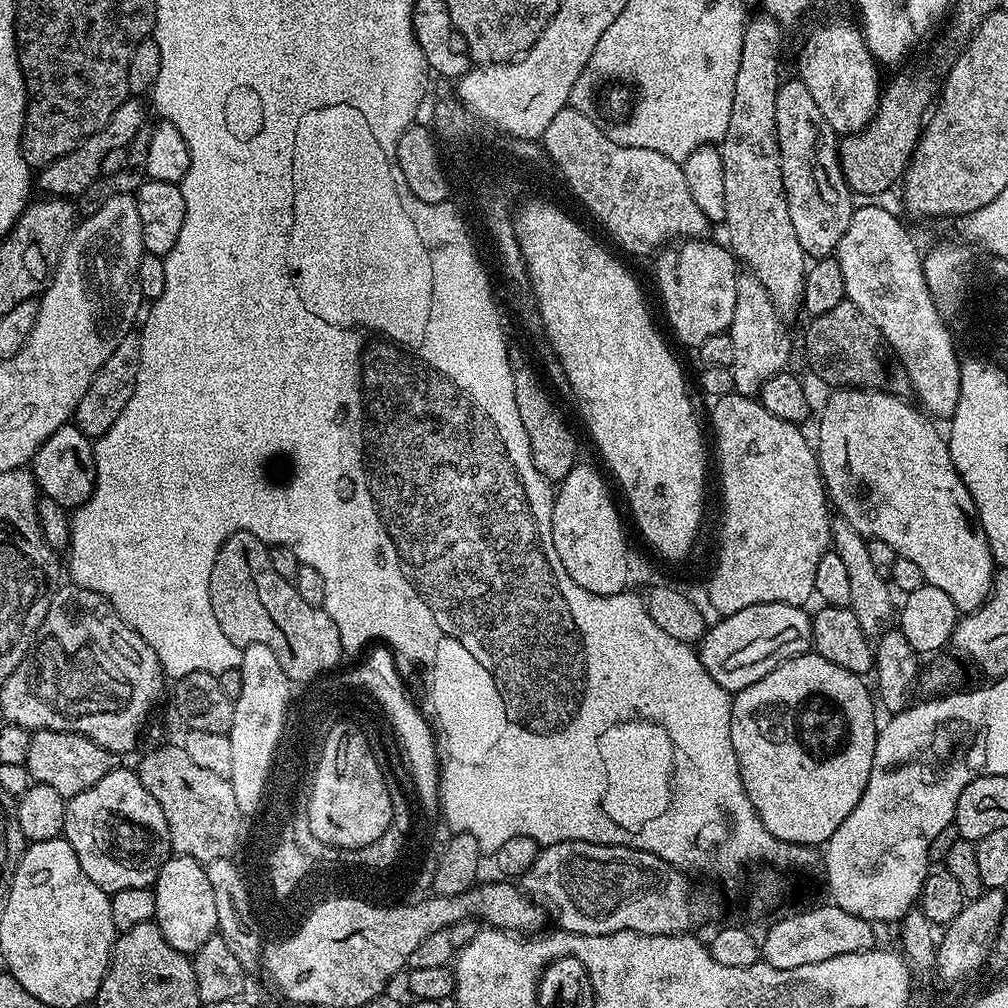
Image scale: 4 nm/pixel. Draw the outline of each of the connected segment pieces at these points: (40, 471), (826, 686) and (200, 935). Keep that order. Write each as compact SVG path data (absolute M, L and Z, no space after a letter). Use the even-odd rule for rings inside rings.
M75 423L63 424L32 455L30 471L36 480L37 489L47 499L54 501L59 508L75 510L84 505L96 485L93 441Z
M809 650L803 656L782 662L766 678L758 678L758 682L733 695L730 742L738 758L742 786L758 818L762 818L762 826L776 840L823 846L830 834L846 822L850 810L858 806L858 798L862 798L862 790L866 790L870 778L878 731L878 708L869 685L867 688L864 683L850 670L842 670L842 666L834 666L834 662Z
M169 855L156 875L154 885L156 893L156 918L154 923L162 930L162 938L174 946L174 950L185 954L194 954L211 936L217 935L217 908L214 907L213 889L210 887L207 870L199 866L198 860L189 856Z

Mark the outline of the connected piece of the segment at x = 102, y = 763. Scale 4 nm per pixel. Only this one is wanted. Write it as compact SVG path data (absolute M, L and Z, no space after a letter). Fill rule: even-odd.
M43 728L32 732L30 754L26 754L24 765L35 783L50 786L58 790L58 794L71 798L82 794L82 790L90 790L90 786L95 786L101 778L106 778L106 774L113 772L118 767L118 756L77 732Z

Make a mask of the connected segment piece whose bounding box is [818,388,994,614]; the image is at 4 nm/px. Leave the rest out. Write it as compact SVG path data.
M842 388L833 391L831 394L833 396L825 402L824 409L820 412L818 457L827 497L831 507L838 513L839 519L844 520L850 526L854 526L854 530L858 530L858 534L862 534L868 540L886 542L886 546L893 548L897 556L910 558L910 562L916 563L918 570L922 570L925 584L933 584L938 586L938 590L950 594L950 598L954 598L956 607L961 613L967 614L976 608L981 608L988 601L988 597L991 596L994 583L992 547L980 525L980 519L974 506L974 498L970 494L970 490L962 482L962 478L950 458L945 433L941 429L939 432L932 425L935 423L915 403L912 403L913 405L907 404L907 399L894 396L890 392L876 392L873 388Z

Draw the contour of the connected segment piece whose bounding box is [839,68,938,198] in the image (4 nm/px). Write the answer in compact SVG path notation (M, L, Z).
M916 68L883 89L876 117L861 132L852 132L839 141L842 174L857 197L867 198L895 189L903 181L937 92L937 85L932 85L931 70Z

